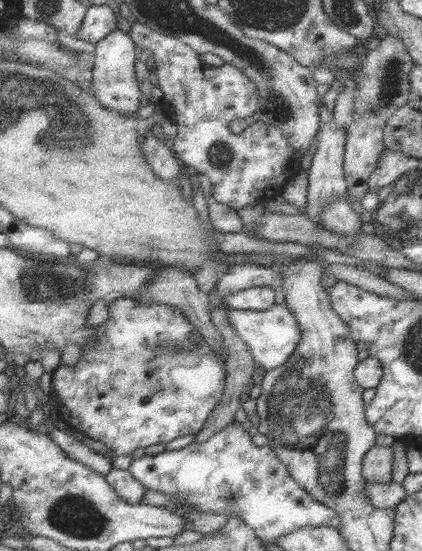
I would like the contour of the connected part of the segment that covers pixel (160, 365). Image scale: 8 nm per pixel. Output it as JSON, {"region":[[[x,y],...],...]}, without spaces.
{"region":[[[123,297],[112,302],[109,311],[111,311],[112,315],[107,319],[104,326],[101,326],[98,339],[94,339],[90,343],[90,347],[85,352],[81,352],[77,363],[73,366],[61,365],[52,374],[52,391],[58,397],[59,416],[63,416],[65,421],[70,423],[77,431],[81,431],[93,440],[103,443],[108,449],[114,451],[116,455],[131,455],[131,453],[135,453],[141,447],[145,448],[149,447],[149,445],[157,445],[157,443],[169,443],[169,441],[177,439],[177,437],[183,437],[183,435],[196,436],[205,427],[208,417],[216,409],[217,404],[220,403],[225,393],[228,369],[226,368],[224,357],[218,351],[213,351],[213,348],[187,319],[180,307],[175,307],[168,303],[157,303],[156,301],[153,303],[142,303],[140,299],[135,297]]]}

